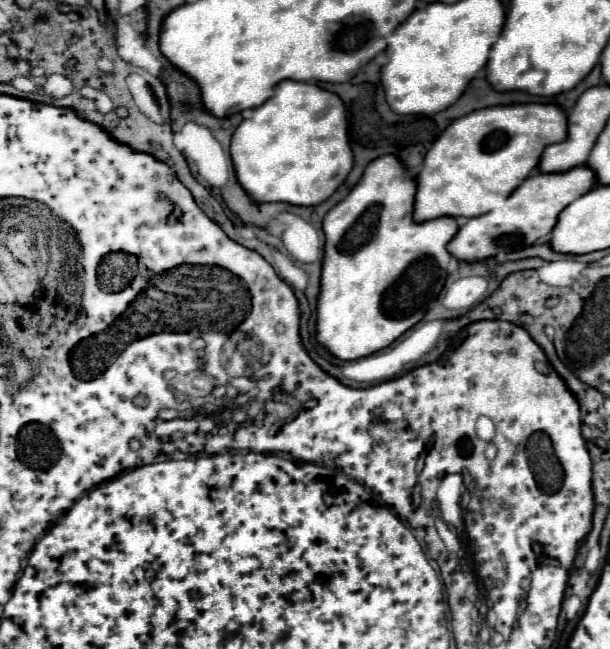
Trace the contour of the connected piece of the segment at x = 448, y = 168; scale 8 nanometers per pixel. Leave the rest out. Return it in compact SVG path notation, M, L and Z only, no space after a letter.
M514 103L496 105L472 111L448 125L448 129L434 141L426 153L424 169L418 175L418 191L414 201L414 219L428 221L436 217L478 217L502 203L514 189L538 167L542 151L550 143L568 137L568 113L556 103Z

